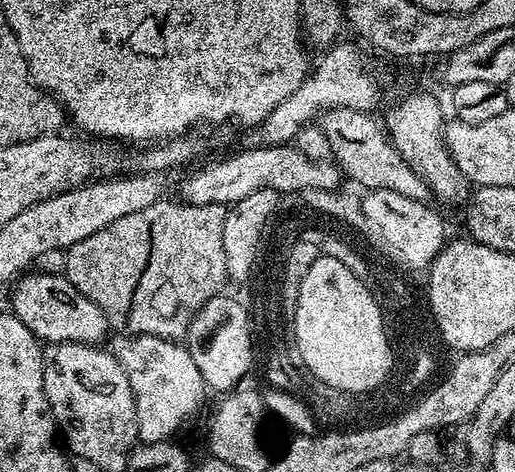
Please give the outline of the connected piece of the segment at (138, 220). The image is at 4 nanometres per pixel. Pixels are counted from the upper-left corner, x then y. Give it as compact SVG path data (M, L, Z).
M157 201L149 208L119 217L105 228L98 229L85 240L64 251L63 276L90 297L108 318L117 332L126 335L153 335L180 341L188 334L192 316L216 295L225 290L228 279L226 249L222 245L222 229L228 216L225 204L194 205L183 201Z

